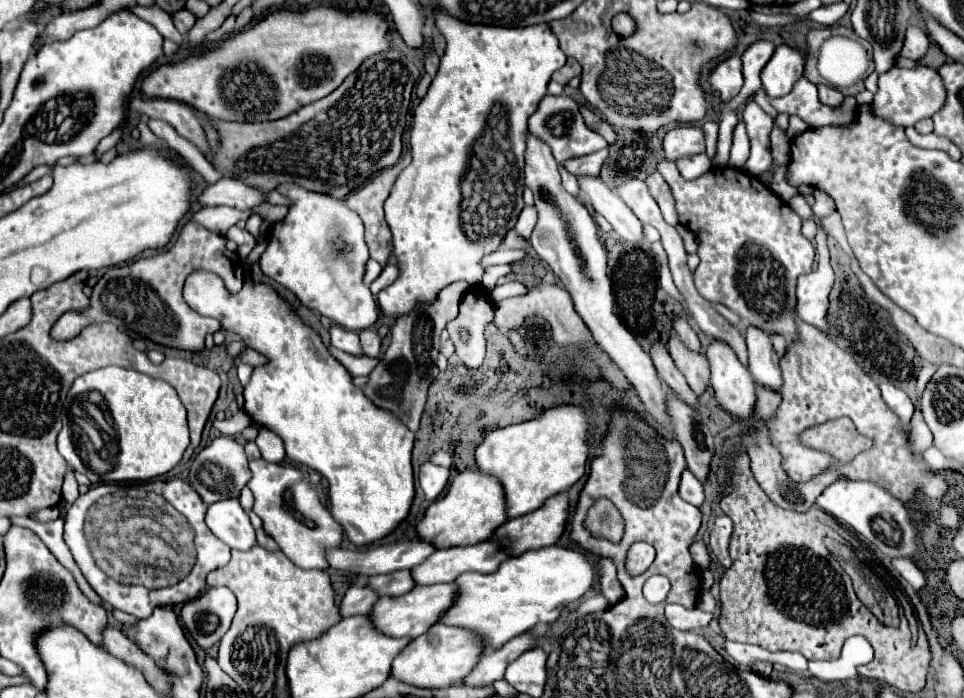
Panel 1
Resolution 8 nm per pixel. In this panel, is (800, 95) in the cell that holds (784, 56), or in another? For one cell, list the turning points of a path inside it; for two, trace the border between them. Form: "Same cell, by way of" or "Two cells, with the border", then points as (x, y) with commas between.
Two cells, with the border (769, 99), (786, 96), (787, 94), (789, 94), (789, 92), (791, 92), (791, 90), (793, 90), (794, 85), (803, 77)

